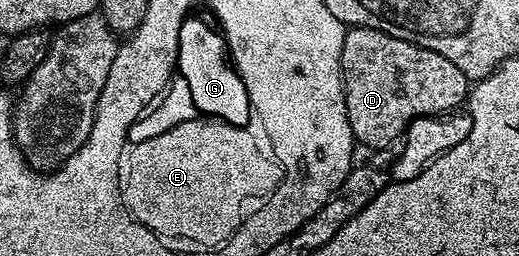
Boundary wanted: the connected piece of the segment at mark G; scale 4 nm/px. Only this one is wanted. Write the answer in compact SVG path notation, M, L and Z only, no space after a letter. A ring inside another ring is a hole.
M194 16L185 17L179 27L176 60L177 73L186 79L197 113L230 125L247 127L250 124L252 111L249 94L231 62L227 40L213 25L210 27Z

